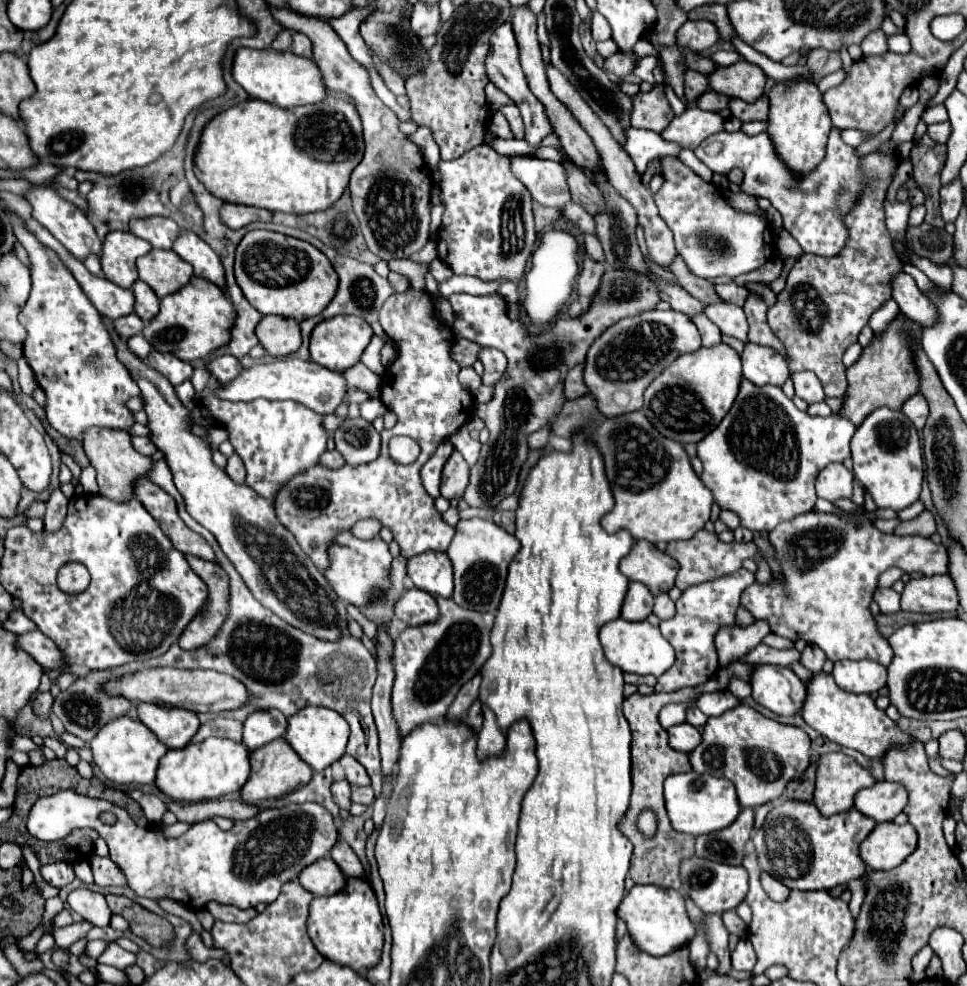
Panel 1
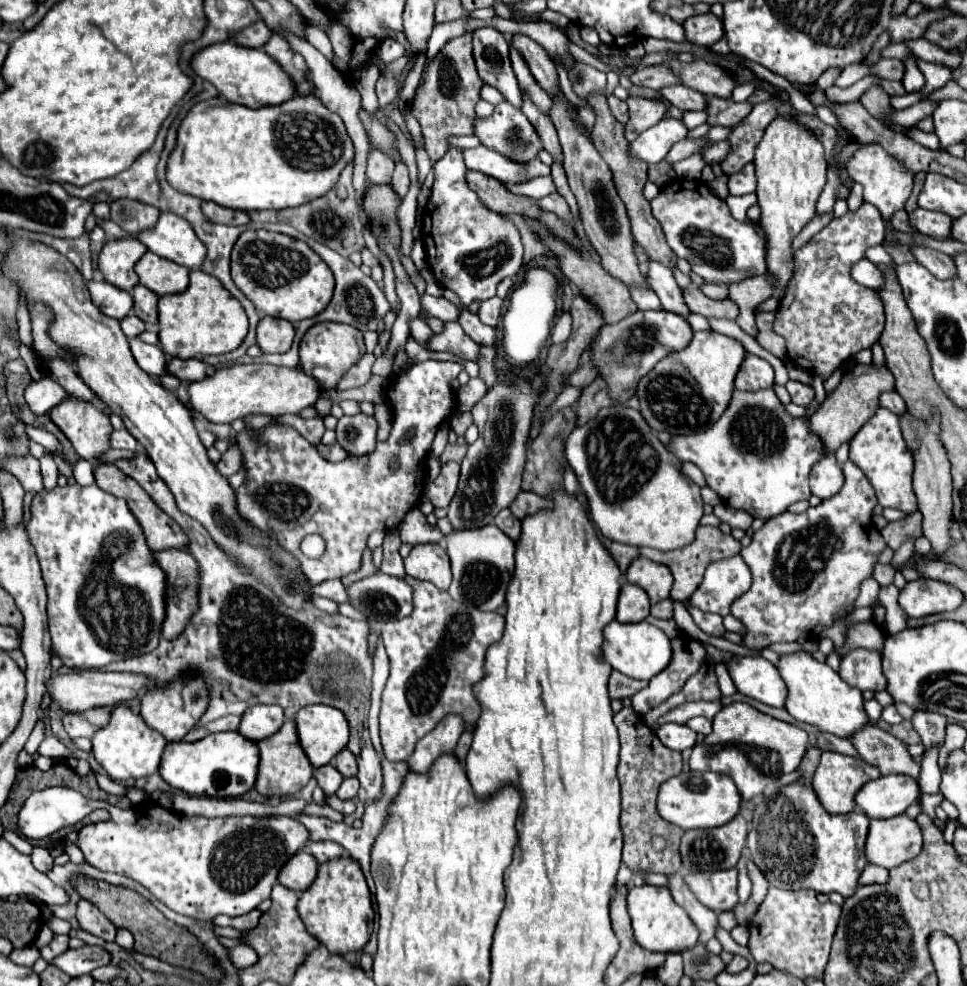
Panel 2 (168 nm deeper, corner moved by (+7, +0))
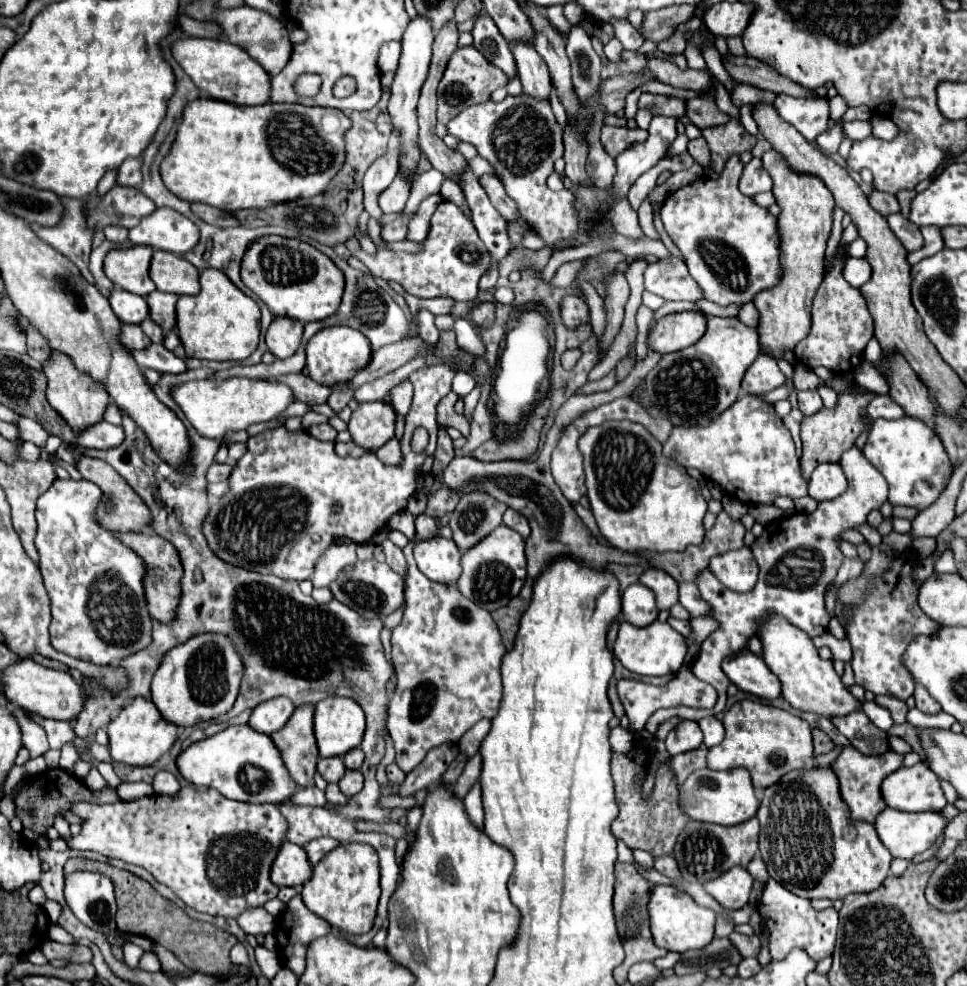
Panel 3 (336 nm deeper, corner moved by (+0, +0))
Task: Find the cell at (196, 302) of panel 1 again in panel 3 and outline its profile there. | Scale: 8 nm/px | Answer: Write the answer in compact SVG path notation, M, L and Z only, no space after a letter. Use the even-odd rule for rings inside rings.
M215 268L201 272L201 292L197 296L179 296L177 334L189 358L205 360L245 360L257 348L259 306L245 296L229 278Z

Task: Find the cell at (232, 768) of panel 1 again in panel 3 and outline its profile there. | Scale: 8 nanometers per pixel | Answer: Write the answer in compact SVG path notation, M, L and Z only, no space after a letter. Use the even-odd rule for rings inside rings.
M247 724L231 726L215 736L191 744L177 756L177 768L187 782L199 788L215 788L225 798L241 802L279 804L289 800L295 792L295 786L293 782L289 782L289 774L285 772L285 766L281 762L281 754L271 738L255 732Z

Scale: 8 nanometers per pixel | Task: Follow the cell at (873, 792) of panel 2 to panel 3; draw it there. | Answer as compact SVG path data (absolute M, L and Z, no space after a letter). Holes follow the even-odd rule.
M923 762L889 774L881 784L881 796L889 808L901 812L939 812L947 804L939 778Z

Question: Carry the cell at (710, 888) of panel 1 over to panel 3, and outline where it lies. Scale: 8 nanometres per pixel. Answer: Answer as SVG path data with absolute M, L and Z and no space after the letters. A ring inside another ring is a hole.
M737 866L721 874L721 878L705 882L705 892L711 894L723 908L739 910L749 902L751 886L753 876L743 866Z

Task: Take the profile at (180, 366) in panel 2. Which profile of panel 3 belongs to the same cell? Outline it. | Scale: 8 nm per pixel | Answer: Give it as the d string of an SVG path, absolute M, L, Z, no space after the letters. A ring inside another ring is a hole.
M153 344L153 346L149 346L149 350L141 350L141 352L133 350L133 356L135 356L135 360L141 368L153 368L153 370L163 372L163 374L167 374L167 372L173 372L173 374L187 372L185 360L175 356L163 344Z

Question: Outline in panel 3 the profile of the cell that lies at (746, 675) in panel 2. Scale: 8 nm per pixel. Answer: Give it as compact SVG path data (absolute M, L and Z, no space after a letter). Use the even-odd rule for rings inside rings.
M743 650L733 658L723 662L723 672L727 678L743 692L775 700L781 696L781 682L765 664L765 660L751 650Z

